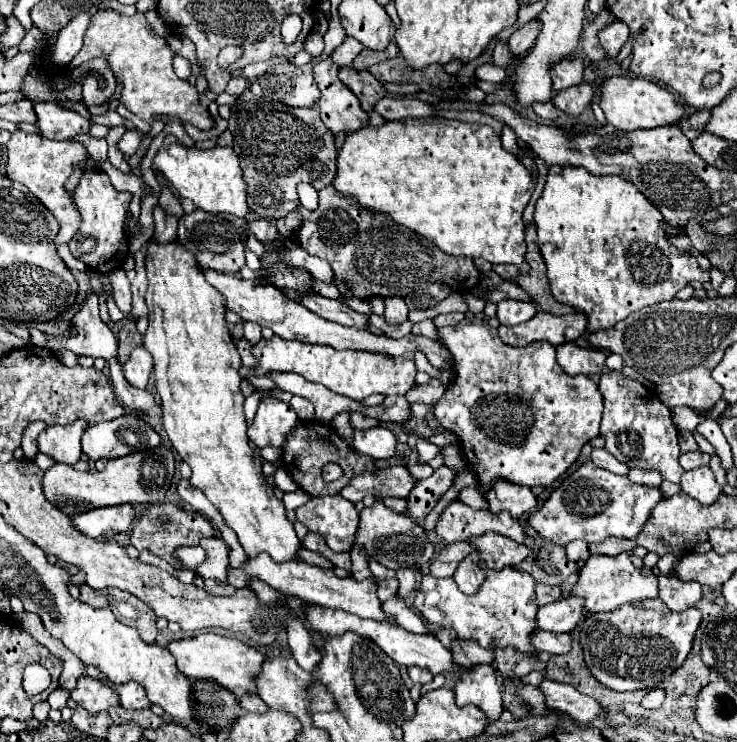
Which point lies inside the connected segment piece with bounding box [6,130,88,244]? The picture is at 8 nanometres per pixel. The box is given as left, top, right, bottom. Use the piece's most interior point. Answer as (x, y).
(42, 165)

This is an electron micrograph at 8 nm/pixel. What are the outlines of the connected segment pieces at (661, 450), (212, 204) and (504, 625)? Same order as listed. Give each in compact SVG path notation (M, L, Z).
M606 370L600 376L598 388L604 398L600 434L606 438L606 450L630 468L658 468L664 480L680 482L684 468L678 462L678 430L672 422L670 410L658 400L658 396L638 380L612 370Z
M166 136L154 158L154 164L178 190L178 194L182 198L192 200L196 208L202 208L212 214L234 214L238 218L244 218L248 214L250 208L246 202L246 182L242 178L238 156L230 146L214 146L208 150L200 150L194 146L186 148L176 140L176 136Z
M516 568L488 570L488 580L484 580L476 596L464 596L452 578L424 576L420 592L416 594L414 606L424 616L426 622L434 626L454 628L460 640L476 640L482 648L514 648L516 652L538 656L538 650L530 644L536 630L538 600L534 594L536 580L528 572Z

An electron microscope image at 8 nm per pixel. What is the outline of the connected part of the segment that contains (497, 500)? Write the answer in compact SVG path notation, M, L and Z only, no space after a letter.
M504 482L496 484L496 488L488 492L486 500L490 504L492 514L508 510L514 518L522 518L530 514L532 510L536 510L538 506L538 498L532 494L530 488L520 488L520 486L504 484Z

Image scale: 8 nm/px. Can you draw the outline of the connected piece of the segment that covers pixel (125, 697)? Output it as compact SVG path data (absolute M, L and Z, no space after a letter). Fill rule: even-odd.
M128 682L124 686L114 686L110 683L114 692L120 696L120 706L126 710L140 710L140 708L150 708L150 700L146 696L146 690L138 682Z

